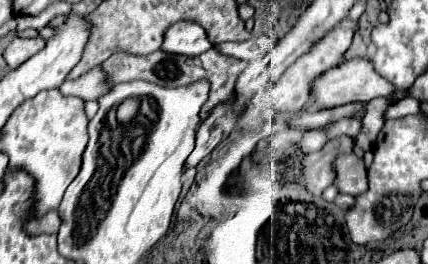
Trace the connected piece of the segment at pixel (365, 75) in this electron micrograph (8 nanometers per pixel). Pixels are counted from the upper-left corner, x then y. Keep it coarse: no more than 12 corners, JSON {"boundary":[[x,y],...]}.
{"boundary":[[367,58],[333,66],[311,84],[317,108],[391,96]]}

